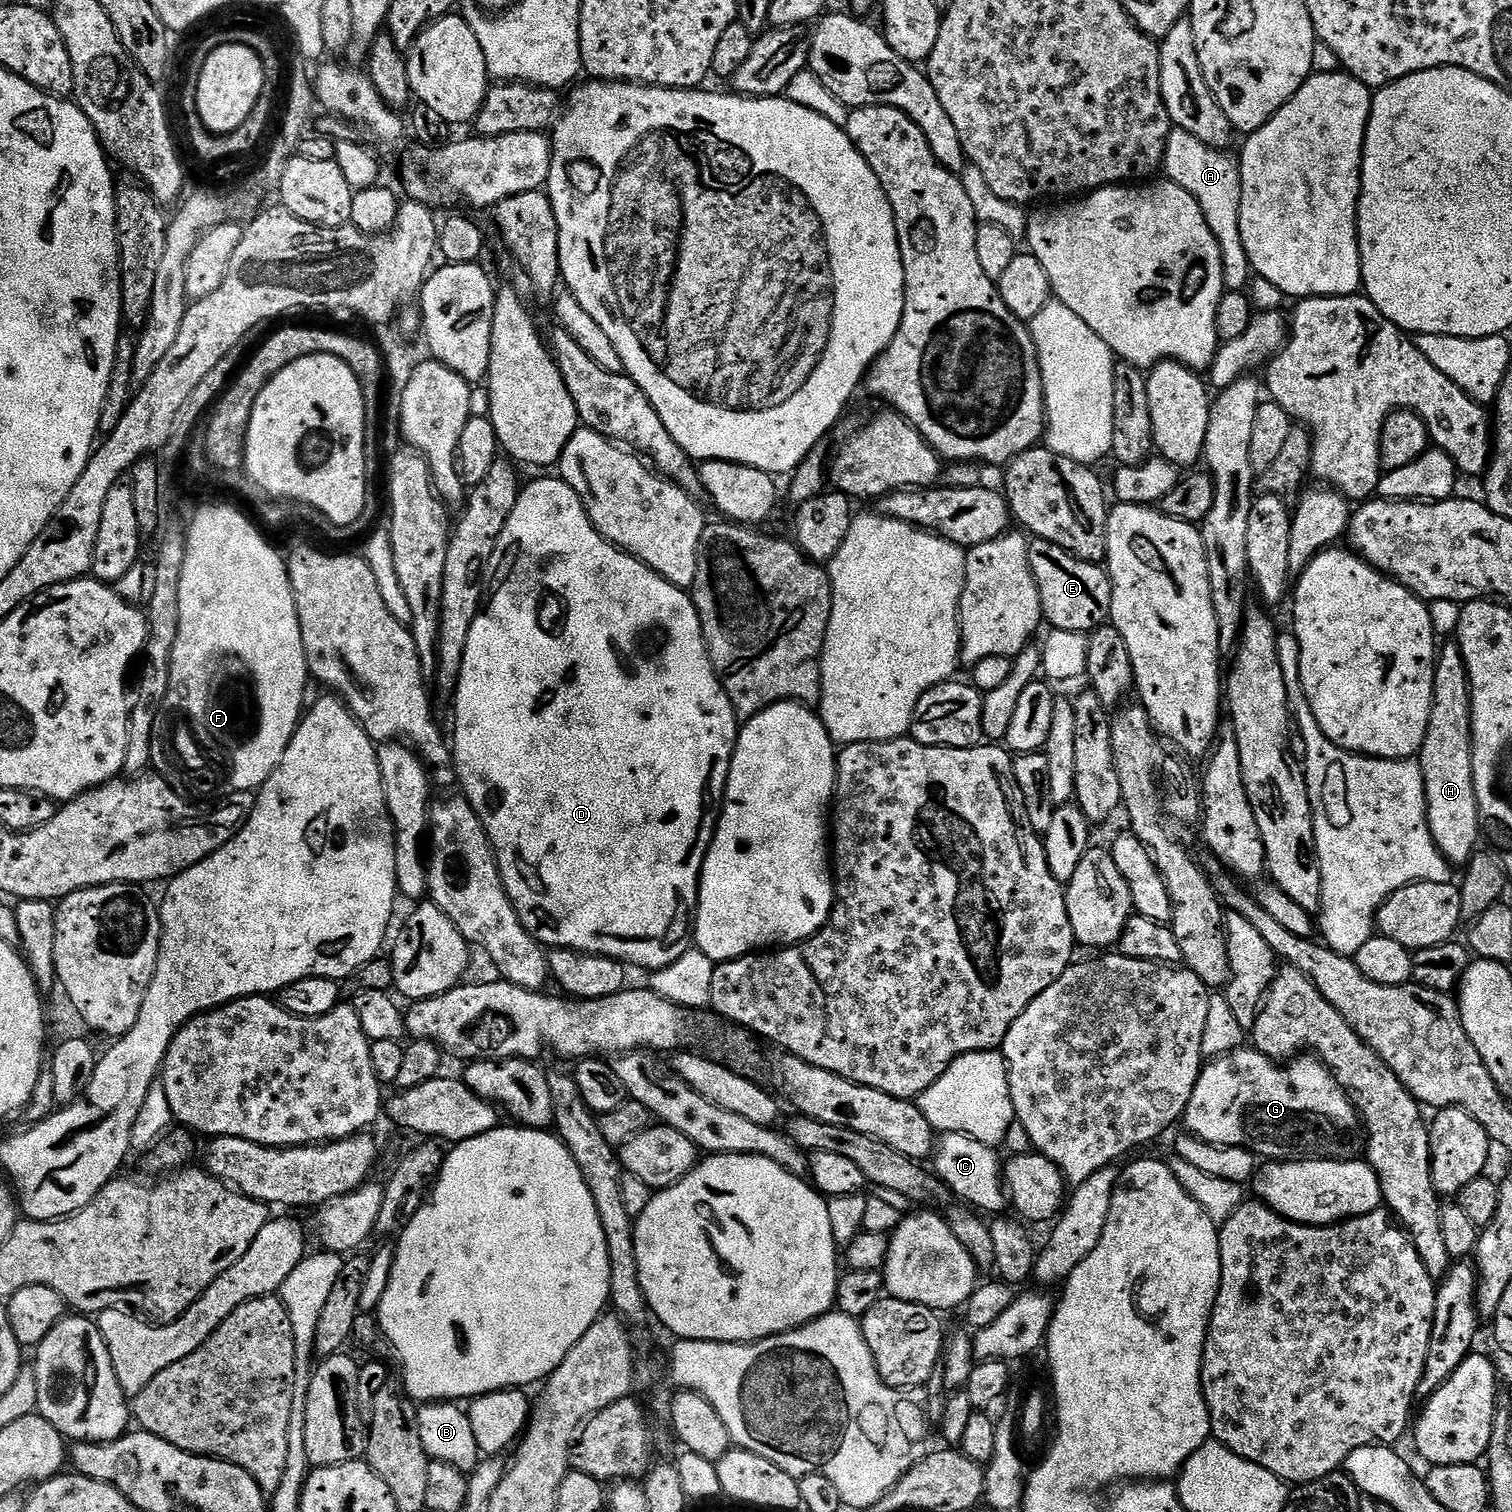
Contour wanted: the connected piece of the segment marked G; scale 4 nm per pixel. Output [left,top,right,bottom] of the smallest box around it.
[1182,1046,1362,1162]

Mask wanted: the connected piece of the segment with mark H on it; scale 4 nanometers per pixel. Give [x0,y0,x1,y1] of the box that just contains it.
[1418,643,1482,866]

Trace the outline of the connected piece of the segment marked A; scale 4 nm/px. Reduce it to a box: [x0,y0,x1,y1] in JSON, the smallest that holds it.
[1162,127,1254,292]

